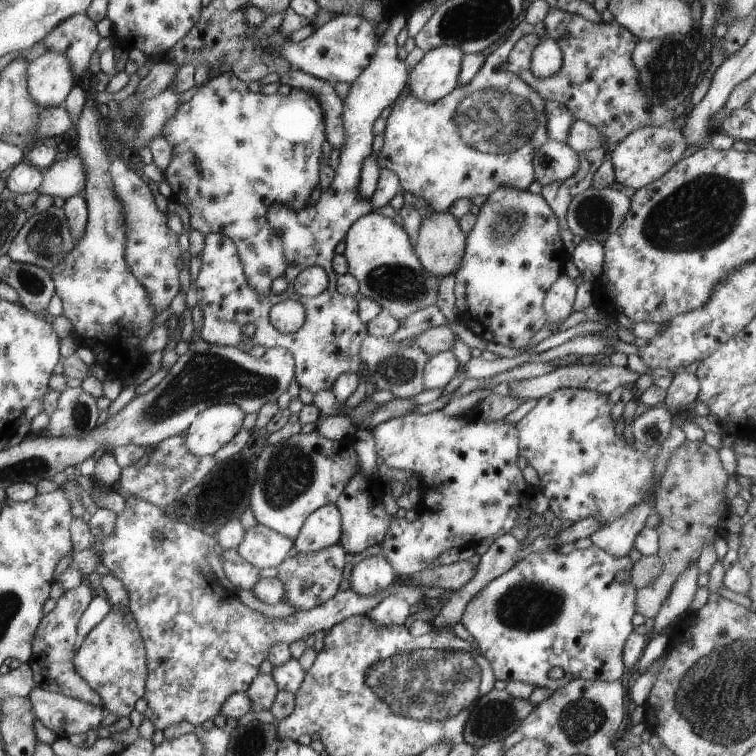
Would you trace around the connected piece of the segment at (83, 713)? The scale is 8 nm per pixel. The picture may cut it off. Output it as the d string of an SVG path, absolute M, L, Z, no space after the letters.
M38 685L27 698L32 703L35 718L62 738L100 728L105 715L103 707L44 690Z

